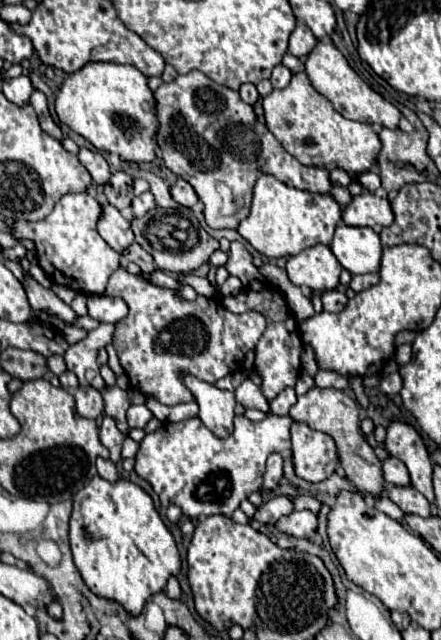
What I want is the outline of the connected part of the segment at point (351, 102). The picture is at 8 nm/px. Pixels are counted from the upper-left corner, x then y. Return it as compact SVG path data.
M319 41L315 45L315 49L307 55L307 61L305 61L305 73L311 81L311 85L321 93L325 95L335 111L339 111L343 117L347 119L353 119L353 121L361 121L361 123L379 123L381 127L387 127L387 129L395 129L399 119L401 119L401 113L395 105L391 105L389 101L385 101L379 93L375 93L347 63L347 59L343 57L343 53L331 43L331 41Z

